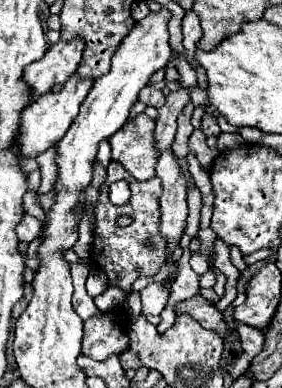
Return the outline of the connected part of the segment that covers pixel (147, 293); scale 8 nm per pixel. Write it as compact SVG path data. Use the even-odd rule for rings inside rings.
M153 281L141 291L141 315L161 315L171 295L171 285L165 285L165 281Z

